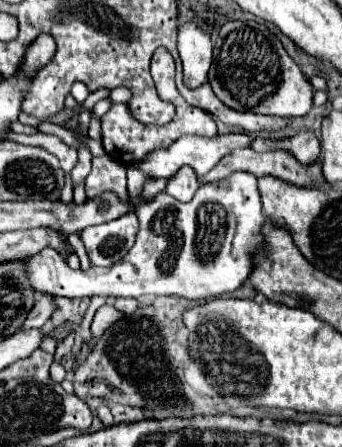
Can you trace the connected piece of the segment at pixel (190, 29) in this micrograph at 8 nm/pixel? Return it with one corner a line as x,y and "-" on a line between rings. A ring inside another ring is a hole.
187,22
179,26
179,40
177,50
183,60
183,74
187,86
195,88
207,82
207,72
211,66
211,38
209,34
199,28
195,22

